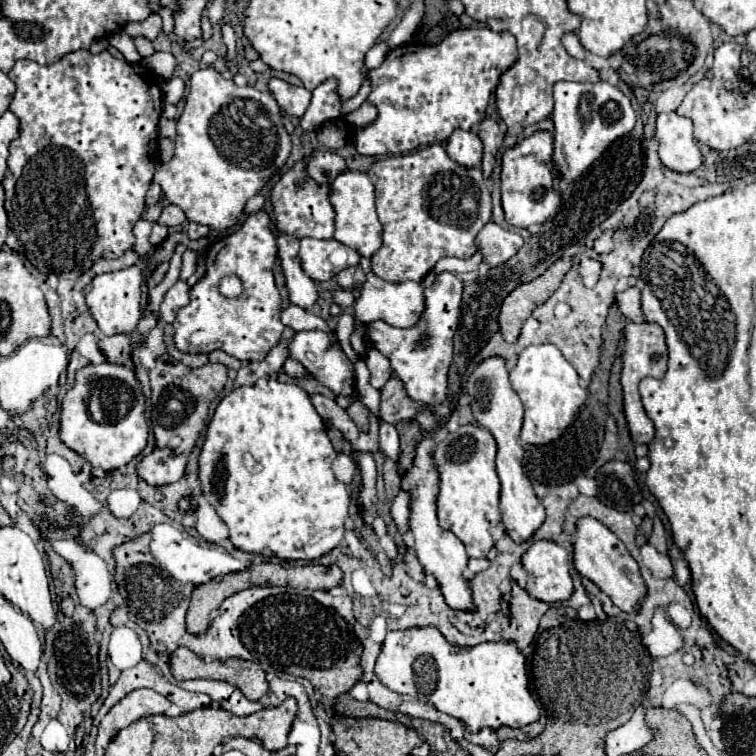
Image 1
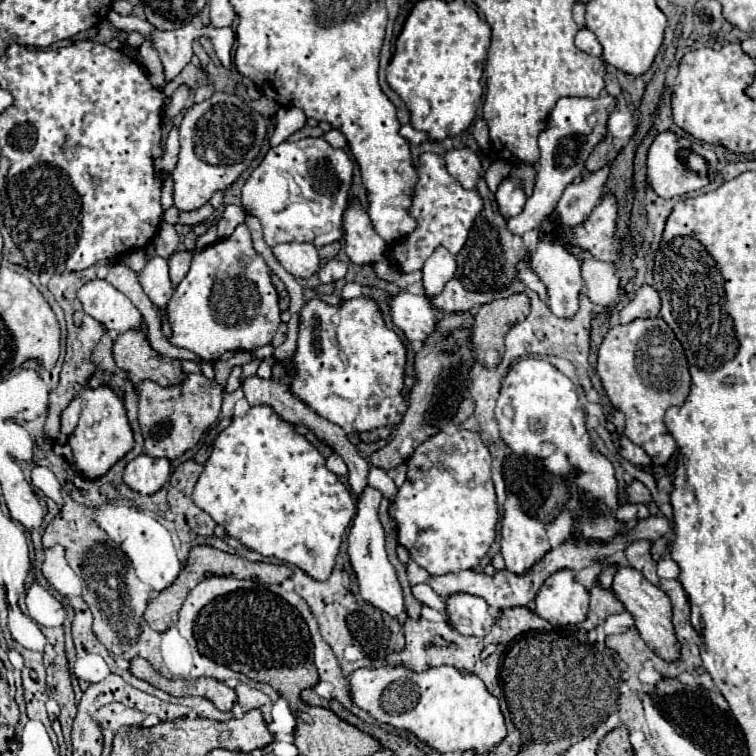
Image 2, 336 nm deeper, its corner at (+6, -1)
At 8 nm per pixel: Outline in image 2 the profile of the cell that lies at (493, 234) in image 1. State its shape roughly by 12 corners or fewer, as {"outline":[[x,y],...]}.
{"outline":[[540,241],[530,269],[556,317],[574,317],[580,263],[558,241]]}

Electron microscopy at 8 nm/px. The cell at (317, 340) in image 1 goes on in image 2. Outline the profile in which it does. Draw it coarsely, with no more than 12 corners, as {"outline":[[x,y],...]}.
{"outline":[[376,299],[300,311],[290,391],[346,433],[396,427],[406,345]]}

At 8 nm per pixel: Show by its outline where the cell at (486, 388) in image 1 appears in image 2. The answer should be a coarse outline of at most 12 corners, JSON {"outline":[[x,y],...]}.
{"outline":[[508,495],[502,557],[524,575],[552,547],[544,525]]}

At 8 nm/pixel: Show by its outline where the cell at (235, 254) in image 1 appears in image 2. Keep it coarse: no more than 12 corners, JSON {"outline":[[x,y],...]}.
{"outline":[[238,225],[192,257],[170,343],[208,361],[272,343],[270,269]]}

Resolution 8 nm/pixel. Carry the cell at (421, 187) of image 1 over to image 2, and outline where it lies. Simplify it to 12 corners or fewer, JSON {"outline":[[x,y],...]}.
{"outline":[[436,153],[418,159],[416,229],[390,263],[420,271],[438,245],[456,255],[482,199]]}

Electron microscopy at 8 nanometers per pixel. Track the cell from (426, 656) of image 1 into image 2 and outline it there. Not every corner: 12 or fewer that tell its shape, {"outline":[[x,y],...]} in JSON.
{"outline":[[454,667],[350,675],[356,707],[436,753],[488,753],[498,699]]}

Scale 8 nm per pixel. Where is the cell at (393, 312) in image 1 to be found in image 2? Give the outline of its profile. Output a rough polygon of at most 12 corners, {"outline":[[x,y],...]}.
{"outline":[[424,295],[392,297],[392,321],[410,341],[426,341],[438,313]]}

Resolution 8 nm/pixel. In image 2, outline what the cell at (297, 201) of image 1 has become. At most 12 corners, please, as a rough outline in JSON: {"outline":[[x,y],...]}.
{"outline":[[272,147],[242,187],[264,241],[340,241],[352,161]]}

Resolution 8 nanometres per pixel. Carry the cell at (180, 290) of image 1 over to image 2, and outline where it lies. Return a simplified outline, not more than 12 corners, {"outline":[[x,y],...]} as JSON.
{"outline":[[148,259],[138,283],[156,307],[166,307],[174,293],[168,261]]}

